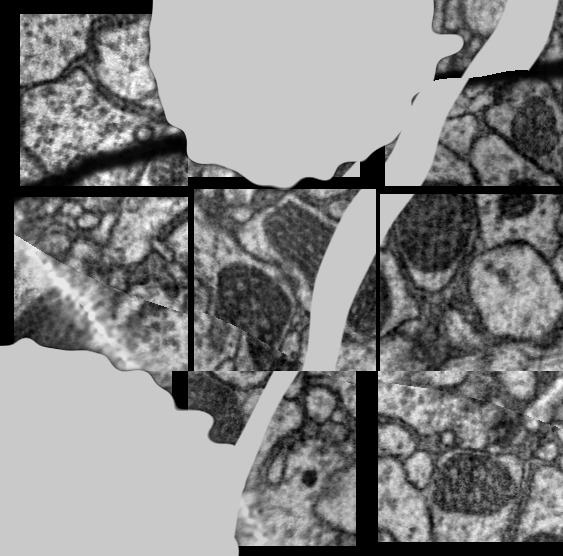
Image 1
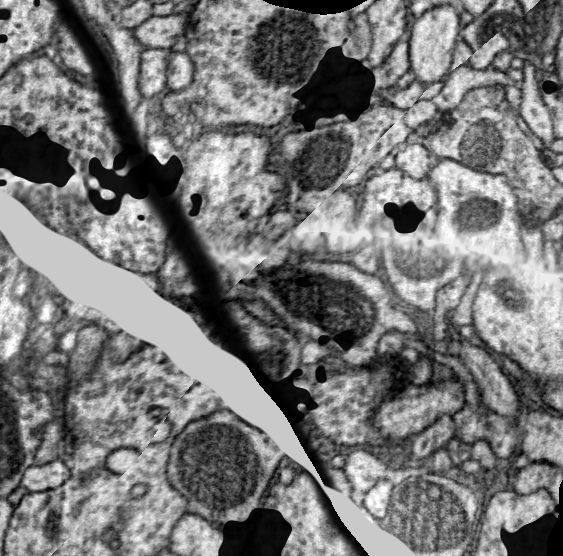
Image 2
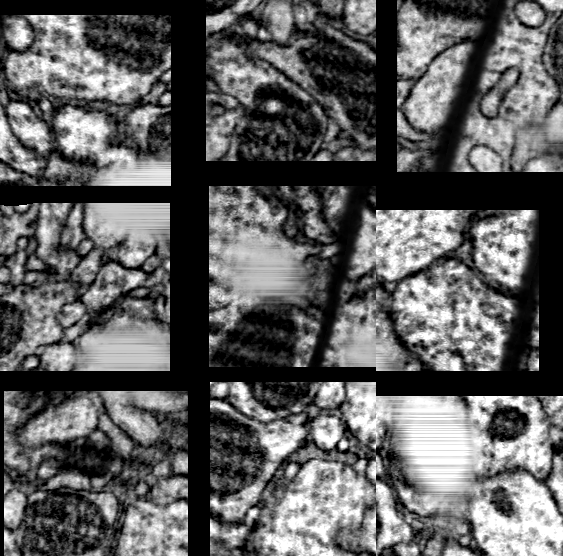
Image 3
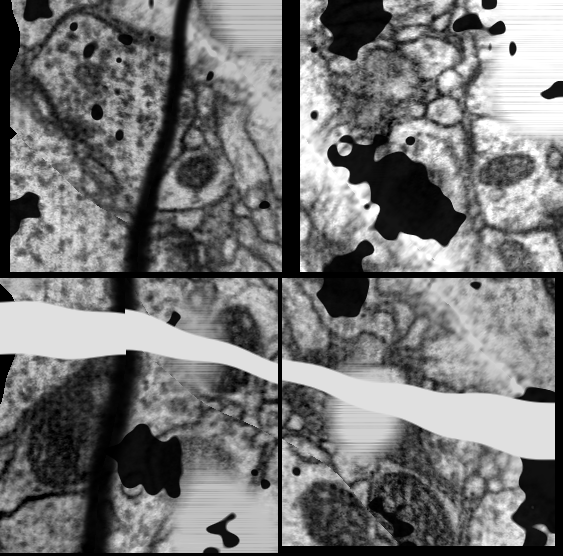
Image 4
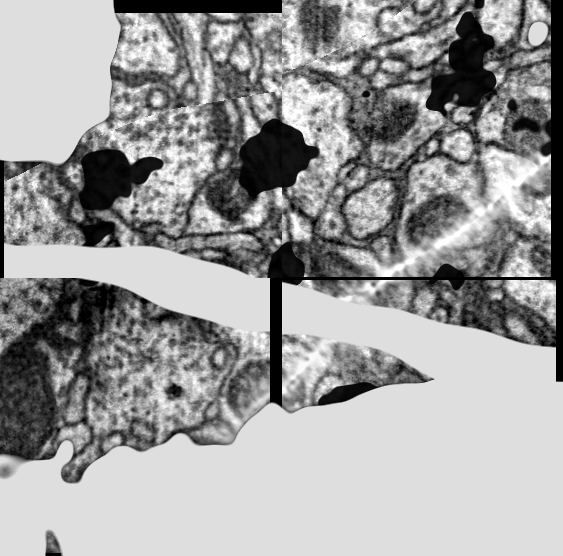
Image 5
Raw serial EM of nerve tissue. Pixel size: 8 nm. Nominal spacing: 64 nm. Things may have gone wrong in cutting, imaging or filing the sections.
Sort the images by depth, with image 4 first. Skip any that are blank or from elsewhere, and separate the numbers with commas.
4, 5, 2, 3, 1

